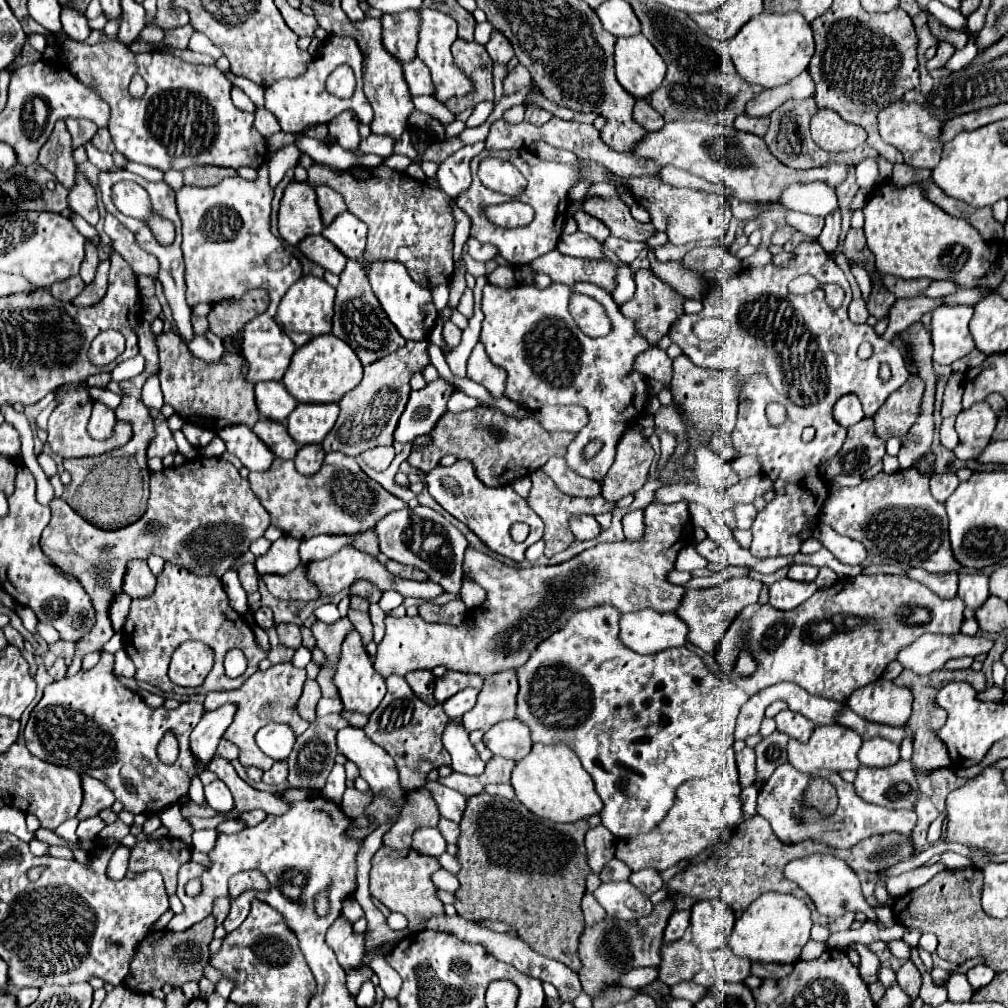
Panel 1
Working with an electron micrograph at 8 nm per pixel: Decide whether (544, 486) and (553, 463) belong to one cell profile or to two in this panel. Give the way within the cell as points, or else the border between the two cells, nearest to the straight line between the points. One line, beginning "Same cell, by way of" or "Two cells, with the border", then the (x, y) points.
Two cells, with the border (543, 468), (545, 474), (555, 482), (557, 488), (563, 494), (585, 498), (594, 498), (600, 495)

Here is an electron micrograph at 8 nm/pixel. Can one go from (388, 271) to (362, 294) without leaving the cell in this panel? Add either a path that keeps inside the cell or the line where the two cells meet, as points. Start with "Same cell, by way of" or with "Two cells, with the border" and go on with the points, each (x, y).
Two cells, with the border (363, 266), (369, 279), (370, 287), (380, 302), (381, 308), (385, 310), (389, 320), (395, 325), (401, 336)

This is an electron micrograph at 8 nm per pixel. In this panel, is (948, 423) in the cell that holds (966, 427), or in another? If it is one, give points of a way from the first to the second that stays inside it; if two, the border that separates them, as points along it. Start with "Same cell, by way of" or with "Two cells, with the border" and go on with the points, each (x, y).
Two cells, with the border (953, 451), (957, 444), (959, 443), (959, 437), (957, 431), (955, 430), (956, 417)

